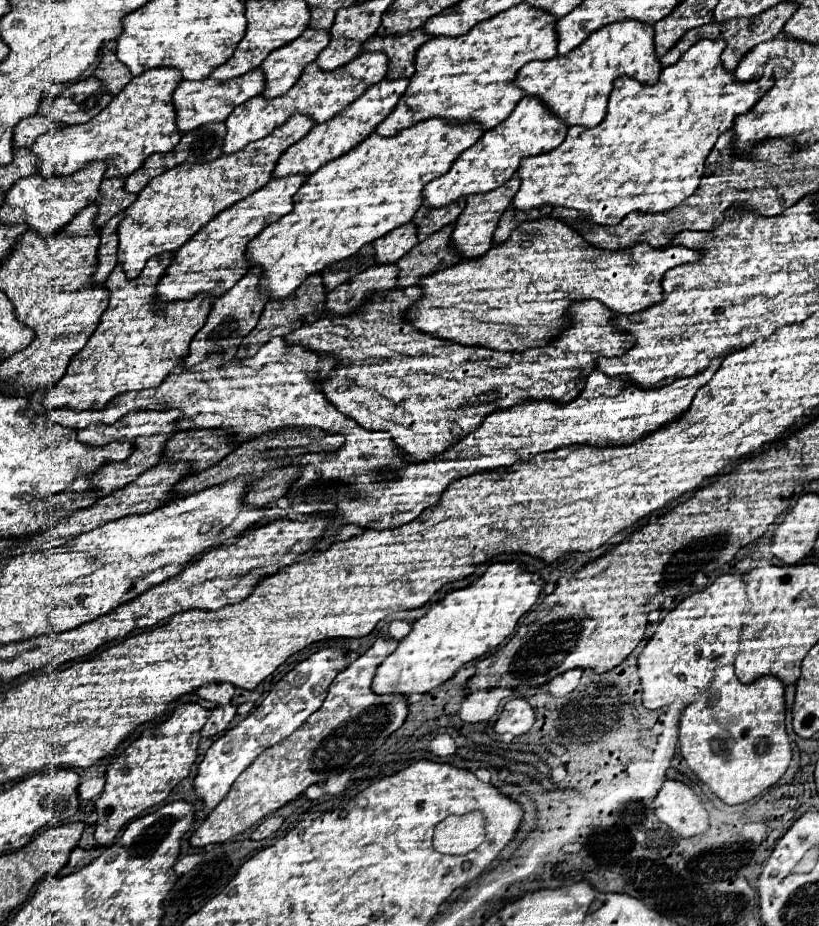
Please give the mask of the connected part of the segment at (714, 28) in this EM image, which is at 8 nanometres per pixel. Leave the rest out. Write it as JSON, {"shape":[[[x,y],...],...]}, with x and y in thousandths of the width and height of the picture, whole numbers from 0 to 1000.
{"shape":[[[956,1],[956,3],[946,5],[946,8],[927,14],[924,18],[915,18],[915,21],[905,18],[905,21],[893,21],[893,23],[885,23],[885,25],[873,25],[873,23],[871,23],[871,25],[863,25],[863,27],[858,27],[858,29],[844,31],[844,33],[839,33],[839,36],[807,62],[807,72],[822,70],[844,49],[849,49],[849,46],[856,44],[856,42],[883,42],[883,44],[888,46],[888,51],[885,51],[885,55],[880,57],[880,70],[883,70],[883,75],[888,75],[888,77],[897,77],[897,72],[900,72],[900,68],[905,66],[905,62],[907,62],[910,57],[915,57],[922,49],[927,49],[927,46],[932,46],[932,44],[939,44],[939,42],[946,42],[946,40],[954,36],[958,23],[961,23],[971,12],[973,12],[973,5],[971,5],[971,3]]]}

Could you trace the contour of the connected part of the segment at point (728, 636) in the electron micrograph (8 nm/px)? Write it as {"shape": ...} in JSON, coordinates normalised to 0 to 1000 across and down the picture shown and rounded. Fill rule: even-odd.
{"shape":[[[880,621],[871,632],[846,640],[817,660],[780,707],[785,761],[805,766],[822,757],[846,759],[866,742],[871,727],[897,714],[905,701],[905,666],[910,656],[912,643],[905,621]]]}

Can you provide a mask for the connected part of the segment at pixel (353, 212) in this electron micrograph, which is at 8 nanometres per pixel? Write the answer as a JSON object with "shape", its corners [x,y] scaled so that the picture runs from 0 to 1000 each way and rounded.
{"shape":[[[521,129],[480,148],[451,146],[426,165],[377,189],[358,213],[358,228],[331,241],[302,267],[304,288],[316,288],[316,314],[326,323],[348,323],[382,295],[397,293],[443,265],[499,241],[514,224],[519,198],[538,191],[551,176],[590,146],[580,133],[551,135]]]}

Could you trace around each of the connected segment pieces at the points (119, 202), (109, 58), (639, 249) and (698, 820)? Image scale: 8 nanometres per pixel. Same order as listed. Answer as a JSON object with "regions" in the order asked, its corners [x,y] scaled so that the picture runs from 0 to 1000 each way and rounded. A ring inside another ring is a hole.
{"regions":[[[[138,191],[138,193],[128,193],[123,198],[123,204],[121,204],[121,213],[116,217],[121,230],[116,232],[116,245],[126,245],[138,232],[153,228],[165,215],[167,211],[160,211],[160,208],[153,208],[150,204],[150,198],[153,193],[150,191]]],[[[128,53],[128,57],[123,59],[123,68],[116,75],[116,85],[126,90],[126,98],[131,98],[133,103],[143,103],[162,83],[155,72],[140,62],[140,55]]],[[[675,234],[641,239],[617,262],[600,267],[592,275],[563,280],[558,286],[512,303],[516,321],[499,332],[497,342],[509,355],[563,373],[641,379],[680,364],[692,351],[690,336],[702,325],[729,323],[761,340],[805,327],[810,295],[851,278],[853,273],[839,267],[797,269],[785,262],[756,271],[729,269],[707,249]]],[[[814,841],[800,861],[800,880],[832,904],[849,904],[866,895],[866,880],[849,854]]]]}

